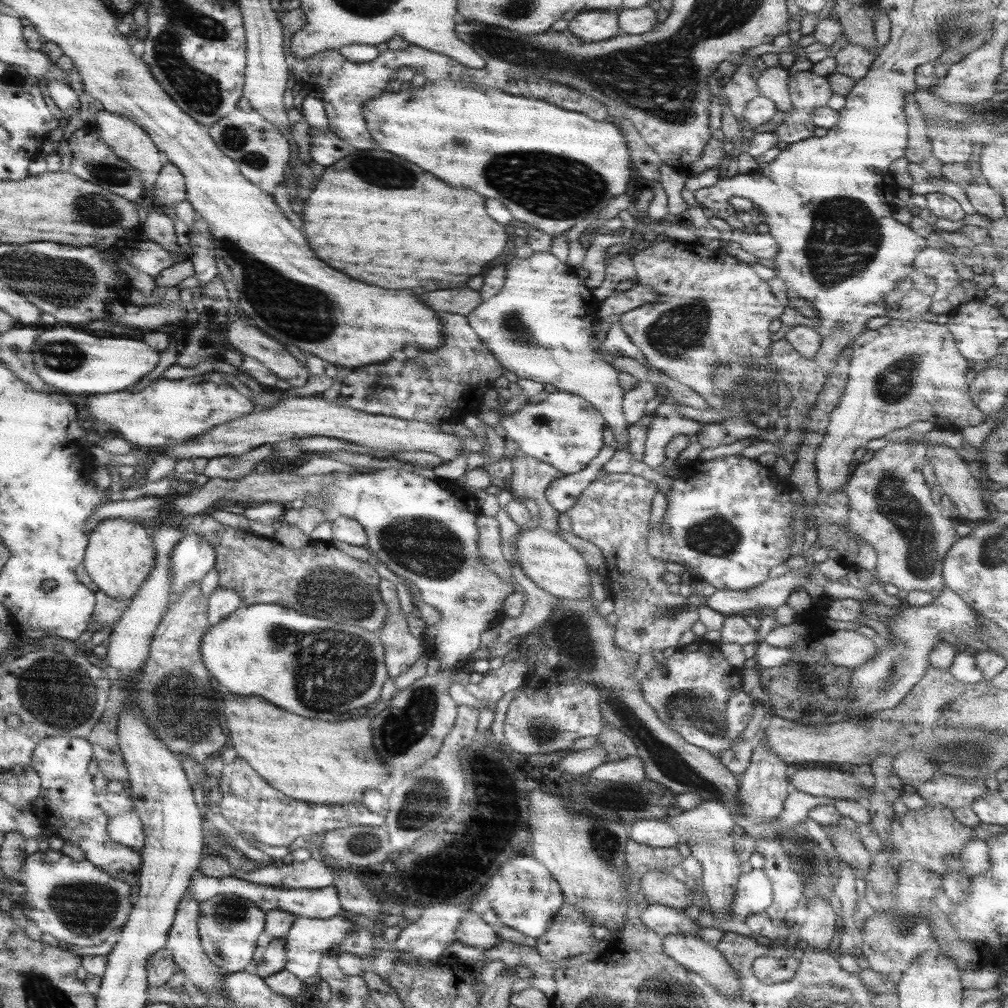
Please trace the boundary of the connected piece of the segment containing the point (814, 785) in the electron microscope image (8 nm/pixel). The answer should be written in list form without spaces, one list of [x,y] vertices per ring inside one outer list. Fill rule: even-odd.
[[[791,769],[787,780],[794,790],[811,796],[853,801],[869,797],[869,790],[851,775],[833,769]]]

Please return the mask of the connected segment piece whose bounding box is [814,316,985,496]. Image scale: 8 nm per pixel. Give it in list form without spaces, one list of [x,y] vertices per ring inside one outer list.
[[[915,316],[915,318],[909,318],[909,320],[890,320],[886,325],[877,328],[876,330],[863,330],[856,337],[852,339],[849,344],[851,348],[851,356],[848,362],[846,384],[843,387],[841,397],[839,398],[838,404],[834,407],[834,410],[829,416],[829,425],[827,426],[823,440],[819,442],[819,447],[817,448],[814,457],[814,468],[816,474],[816,483],[818,484],[818,490],[821,490],[823,496],[835,492],[835,490],[840,490],[843,484],[847,482],[847,478],[851,472],[851,467],[853,462],[851,457],[853,452],[860,448],[861,445],[867,444],[869,440],[873,438],[881,438],[886,434],[894,431],[895,429],[902,429],[907,427],[911,422],[915,421],[927,421],[934,425],[935,428],[940,429],[952,429],[954,431],[961,431],[968,426],[976,426],[979,423],[984,422],[984,416],[973,404],[971,403],[968,394],[968,384],[965,383],[965,371],[969,369],[967,366],[966,358],[963,358],[957,348],[955,348],[955,342],[953,342],[953,336],[949,330],[947,330],[942,319],[936,323],[926,322],[923,316]]]

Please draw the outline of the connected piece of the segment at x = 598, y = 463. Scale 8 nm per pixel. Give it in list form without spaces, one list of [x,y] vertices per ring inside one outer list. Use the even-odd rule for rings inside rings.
[[[603,446],[599,453],[583,468],[580,472],[561,475],[545,488],[544,495],[549,506],[558,513],[563,513],[569,506],[573,506],[580,492],[596,478],[603,464],[613,455],[614,449],[609,446]]]

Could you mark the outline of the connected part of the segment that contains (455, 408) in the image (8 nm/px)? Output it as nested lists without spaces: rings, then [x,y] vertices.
[[[437,312],[437,318],[441,322],[443,334],[443,341],[437,349],[423,352],[419,361],[413,359],[406,360],[405,364],[391,364],[391,360],[387,360],[383,364],[369,364],[363,368],[355,368],[351,374],[343,378],[341,384],[337,382],[341,390],[335,403],[358,412],[416,421],[437,427],[444,423],[459,423],[465,416],[474,415],[478,405],[482,403],[484,393],[493,388],[492,384],[502,374],[503,368],[469,326],[466,316]]]

